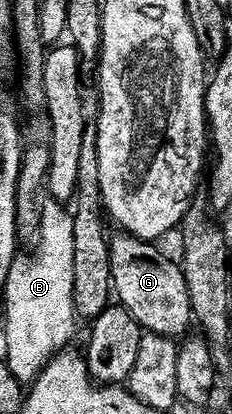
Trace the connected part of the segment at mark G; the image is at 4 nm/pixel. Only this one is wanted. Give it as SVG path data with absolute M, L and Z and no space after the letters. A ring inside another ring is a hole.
M115 232L110 235L109 243L111 284L118 305L124 306L129 316L133 316L148 334L174 339L186 335L192 329L193 317L180 263L174 257L166 258L154 241L135 238L132 234Z

